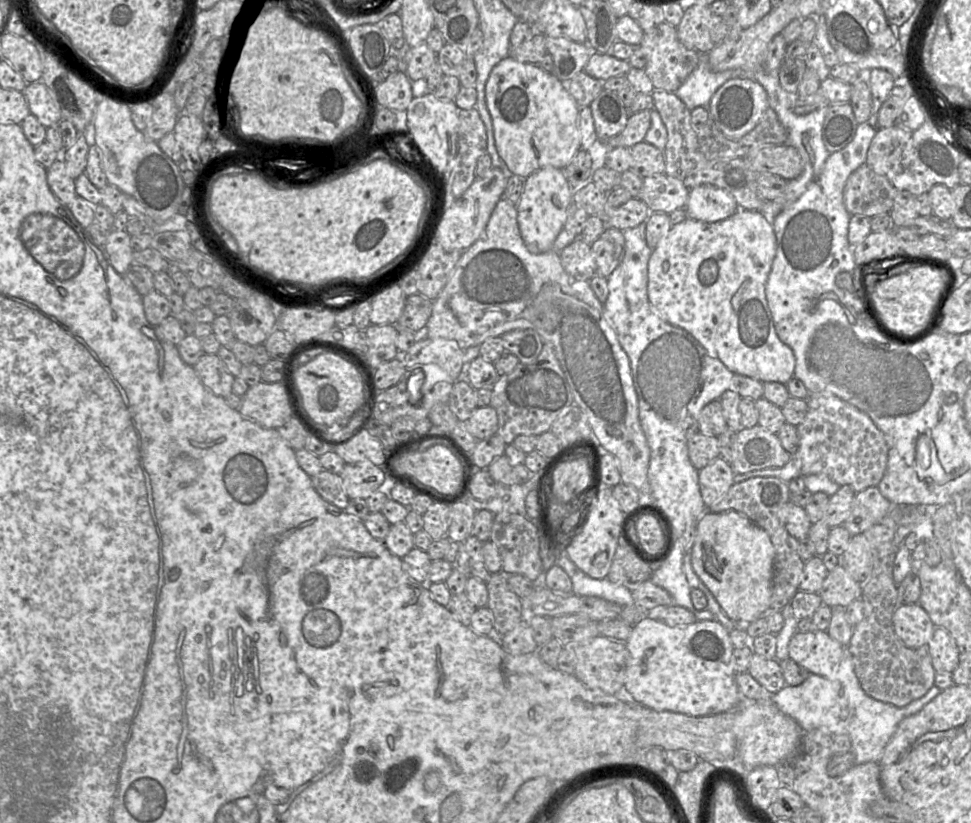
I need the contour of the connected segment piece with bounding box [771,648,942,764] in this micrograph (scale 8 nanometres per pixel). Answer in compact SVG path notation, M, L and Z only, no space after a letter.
M846 650L837 672L828 677L810 674L798 686L785 685L780 691L771 695L771 701L784 714L793 718L803 732L813 729L826 729L831 734L846 734L851 741L854 764L879 762L884 749L899 723L919 712L942 690L935 685L919 699L904 707L897 707L870 697L865 693L855 674L851 654Z

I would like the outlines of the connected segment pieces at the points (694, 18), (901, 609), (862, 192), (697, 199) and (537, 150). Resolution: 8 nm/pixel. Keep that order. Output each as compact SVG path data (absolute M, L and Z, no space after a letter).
M695 3L685 9L683 18L676 27L682 44L699 54L708 54L715 47L711 39L713 15L709 5Z
M900 604L893 614L896 635L909 648L927 646L936 626L918 604Z
M863 164L848 178L844 188L844 204L851 215L874 217L890 214L897 189L868 165Z
M701 185L690 189L685 211L688 218L717 222L732 216L738 208L735 198L724 189Z
M506 57L492 69L485 98L497 151L513 175L527 178L544 167L563 169L581 149L580 107L569 94L566 83L538 64Z

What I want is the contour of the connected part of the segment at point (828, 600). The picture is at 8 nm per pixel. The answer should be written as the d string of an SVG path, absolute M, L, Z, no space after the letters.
M840 564L827 574L818 594L828 607L846 607L861 598L862 587Z

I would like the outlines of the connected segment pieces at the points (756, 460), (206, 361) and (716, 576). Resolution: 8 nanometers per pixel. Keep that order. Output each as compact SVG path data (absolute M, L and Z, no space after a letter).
M760 425L743 428L735 438L735 458L730 464L734 473L747 473L787 464L792 455L781 445L777 434Z
M203 354L193 367L202 383L214 394L227 397L232 393L235 377L218 354Z
M706 510L695 529L692 567L725 614L745 625L764 617L771 604L775 563L775 549L768 533L736 511L712 513Z

